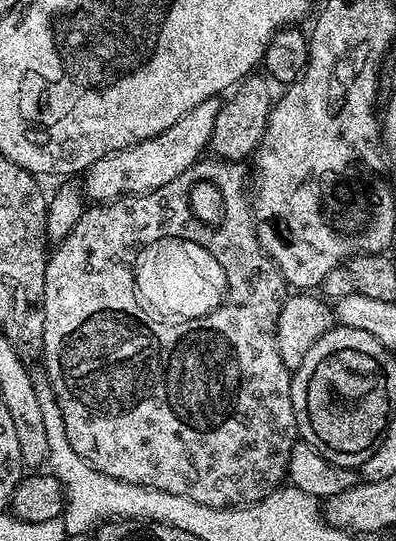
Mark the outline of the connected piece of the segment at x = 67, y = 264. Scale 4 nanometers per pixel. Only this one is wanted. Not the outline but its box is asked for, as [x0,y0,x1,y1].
[42,157,299,508]

